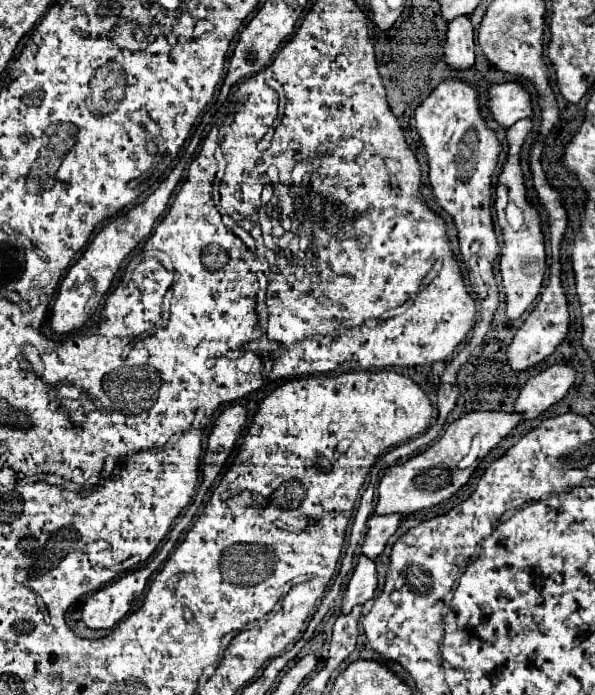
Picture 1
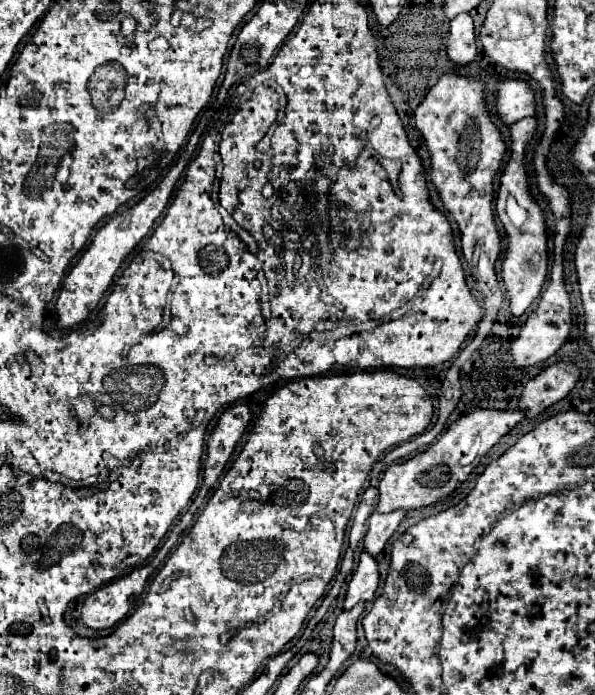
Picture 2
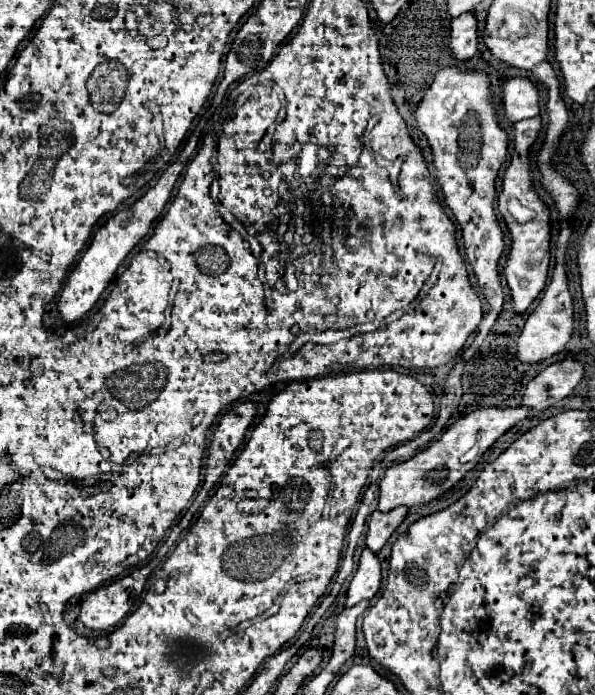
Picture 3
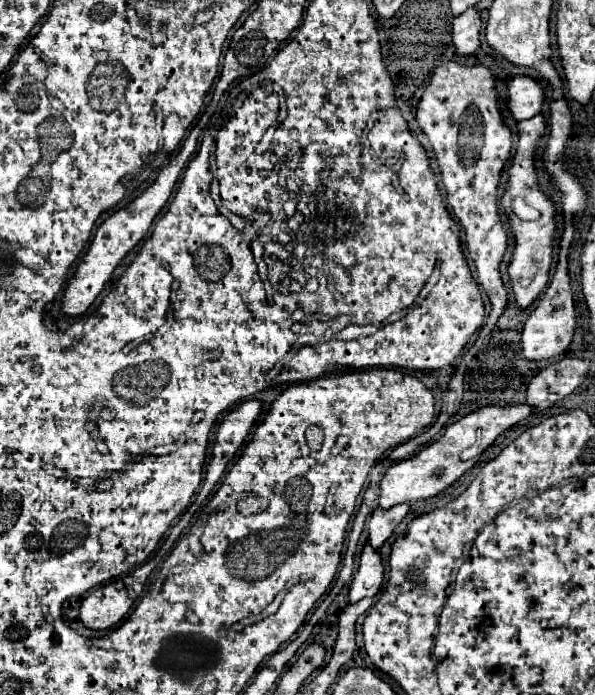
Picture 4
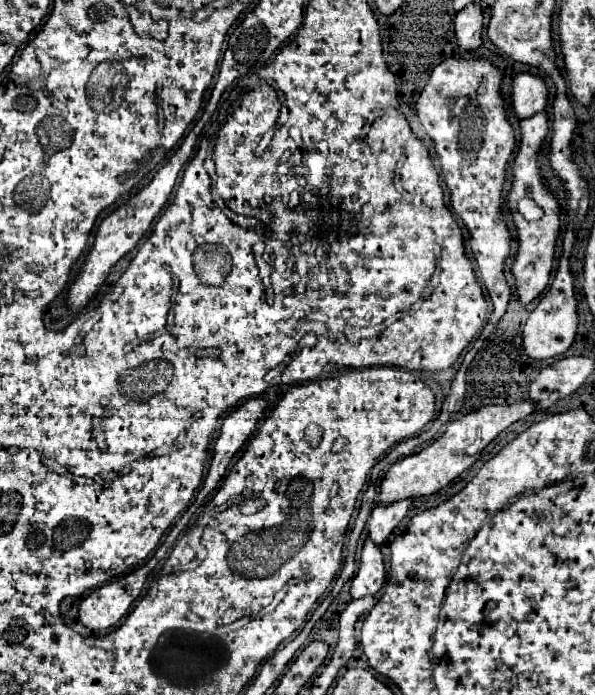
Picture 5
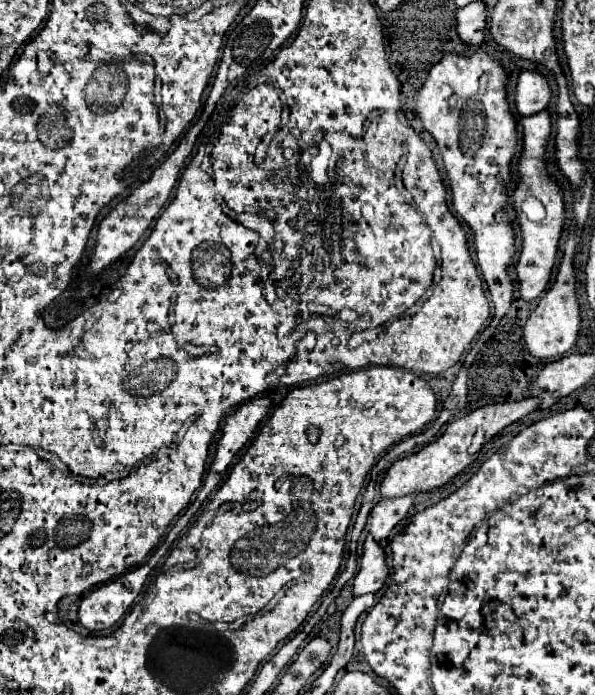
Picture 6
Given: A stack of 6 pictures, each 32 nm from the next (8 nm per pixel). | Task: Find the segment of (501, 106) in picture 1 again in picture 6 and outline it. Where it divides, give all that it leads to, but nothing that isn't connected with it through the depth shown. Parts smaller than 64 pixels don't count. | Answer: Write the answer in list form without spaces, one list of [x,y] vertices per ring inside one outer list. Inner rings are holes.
[[[524,70],[516,84],[516,108],[522,116],[532,116],[548,106],[552,98],[550,84],[544,74],[536,70]]]

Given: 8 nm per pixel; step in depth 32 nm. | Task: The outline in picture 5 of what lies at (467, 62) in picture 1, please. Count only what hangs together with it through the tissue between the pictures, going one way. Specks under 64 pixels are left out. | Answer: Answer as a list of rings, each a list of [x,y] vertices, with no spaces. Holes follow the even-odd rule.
[[[468,4],[454,18],[456,38],[460,48],[474,50],[482,44],[482,26],[484,26],[484,10],[480,4]]]

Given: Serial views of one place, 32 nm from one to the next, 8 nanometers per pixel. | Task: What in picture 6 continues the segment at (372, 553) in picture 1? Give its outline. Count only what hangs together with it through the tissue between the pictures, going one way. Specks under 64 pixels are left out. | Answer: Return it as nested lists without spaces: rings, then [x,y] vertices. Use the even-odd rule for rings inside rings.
[[[412,494],[400,498],[382,498],[370,512],[370,534],[382,542],[388,538],[390,530],[408,514],[410,506],[414,504]]]

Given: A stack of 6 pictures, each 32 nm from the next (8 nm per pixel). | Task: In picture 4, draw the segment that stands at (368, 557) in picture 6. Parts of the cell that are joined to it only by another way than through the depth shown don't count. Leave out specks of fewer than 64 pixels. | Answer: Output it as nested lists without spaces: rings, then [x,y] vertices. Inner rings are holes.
[[[366,544],[360,556],[360,568],[350,584],[350,602],[366,596],[376,596],[382,588],[382,582],[384,582],[384,566],[380,552],[370,544]]]

